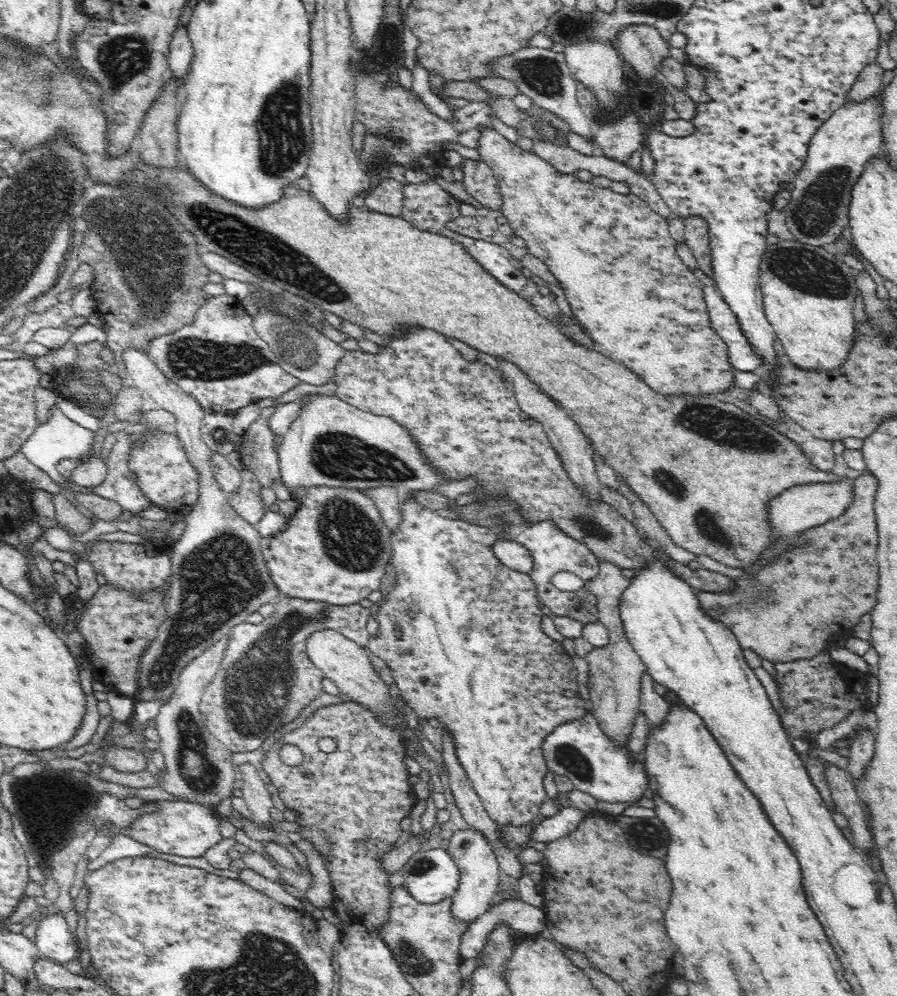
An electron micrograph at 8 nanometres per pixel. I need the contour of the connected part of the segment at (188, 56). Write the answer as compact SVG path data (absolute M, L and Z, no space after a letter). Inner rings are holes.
M179 26L173 33L170 42L170 51L167 59L168 77L172 76L179 81L187 77L192 60L192 45L187 35L187 26Z

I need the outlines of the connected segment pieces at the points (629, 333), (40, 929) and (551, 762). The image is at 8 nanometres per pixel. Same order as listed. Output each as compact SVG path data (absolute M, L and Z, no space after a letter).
M481 127L478 152L480 153L481 161L491 169L491 174L494 174L495 180L497 180L495 184L497 192L502 193L502 196L499 197L499 200L501 200L500 214L508 219L508 224L513 229L515 236L525 240L527 252L530 252L530 254L548 265L550 272L554 274L564 290L566 302L572 306L573 315L594 339L598 351L602 352L604 356L618 361L620 364L625 364L630 370L640 375L640 378L650 385L650 388L653 388L656 392L666 393L666 395L668 393L674 393L674 395L692 393L692 395L704 394L705 396L714 397L714 393L715 396L718 396L718 394L732 392L732 389L728 388L736 388L736 384L734 384L735 368L730 363L730 359L728 359L728 345L722 342L720 335L716 335L716 331L714 331L714 327L710 323L710 315L708 315L704 293L702 293L699 274L686 266L676 254L676 241L672 239L670 229L668 229L668 222L663 215L654 212L646 201L632 193L629 195L616 193L610 188L602 188L589 182L580 181L574 173L560 172L546 160L540 158L540 156L522 150L520 146L507 140L492 127Z
M54 910L45 914L36 922L32 932L35 933L34 944L39 955L58 962L70 962L77 958L76 938L62 913Z
M590 714L590 722L568 720L566 724L556 725L542 742L543 757L547 767L555 775L568 778L574 787L597 800L604 802L637 802L644 796L648 786L638 762L634 764L630 752L620 750L618 740L610 738L603 731L596 716Z

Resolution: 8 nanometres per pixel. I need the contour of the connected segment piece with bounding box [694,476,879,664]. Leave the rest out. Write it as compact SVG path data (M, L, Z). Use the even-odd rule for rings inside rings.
M861 476L850 480L850 488L852 502L847 508L844 508L844 512L840 516L836 516L824 524L812 526L810 532L806 532L800 538L800 544L802 544L802 540L808 542L808 544L804 544L804 548L802 546L800 546L800 550L788 548L786 554L776 556L774 564L768 564L766 568L760 568L754 572L746 572L746 578L738 580L740 588L736 594L730 594L730 596L710 594L710 592L694 588L699 610L702 610L707 618L712 618L715 622L720 621L722 626L726 626L744 649L753 650L762 659L769 660L773 664L812 658L825 650L832 626L836 632L838 626L850 624L851 627L854 627L858 624L862 614L870 612L871 606L875 604L875 598L878 596L879 568L870 568L870 564L876 564L874 554L875 508L872 508L872 497L878 491L878 483L870 476ZM866 580L868 580L868 596L862 598L860 594L866 594L866 590L864 590ZM860 582L862 582L862 586L860 586Z

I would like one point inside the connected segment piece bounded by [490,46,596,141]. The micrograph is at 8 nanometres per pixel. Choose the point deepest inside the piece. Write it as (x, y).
(542, 75)

